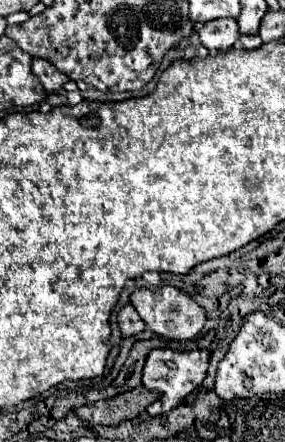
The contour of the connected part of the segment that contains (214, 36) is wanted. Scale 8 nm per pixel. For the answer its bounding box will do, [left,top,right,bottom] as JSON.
[198,18,240,52]

